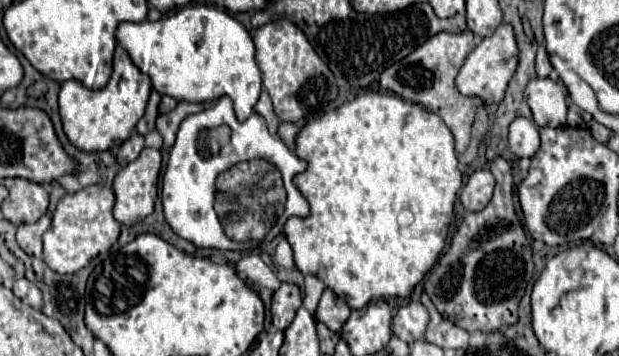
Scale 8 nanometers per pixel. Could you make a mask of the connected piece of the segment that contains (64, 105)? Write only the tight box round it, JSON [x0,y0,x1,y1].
[60,44,152,152]

